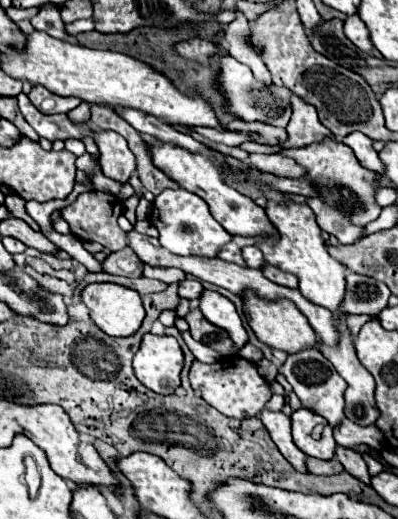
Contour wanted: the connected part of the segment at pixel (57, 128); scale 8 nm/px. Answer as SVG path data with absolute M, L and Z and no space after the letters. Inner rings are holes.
M19 93L17 101L19 101L19 109L21 109L23 117L39 133L39 137L45 137L49 141L55 141L55 139L65 141L67 137L81 139L83 135L91 135L89 123L85 123L83 127L77 127L71 123L71 119L65 113L45 115L45 113L37 111L37 107L33 107L33 103L29 101L29 97L25 93Z

